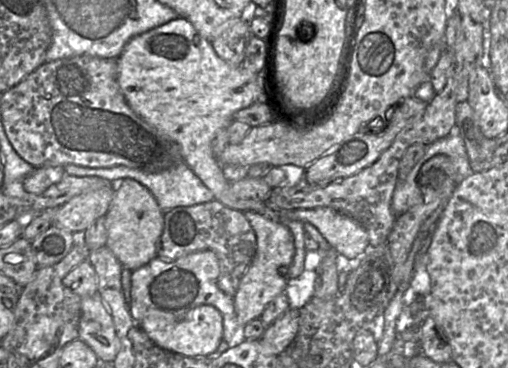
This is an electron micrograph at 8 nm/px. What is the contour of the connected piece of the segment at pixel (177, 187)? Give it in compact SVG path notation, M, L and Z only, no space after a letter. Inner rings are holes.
M181 162L178 165L160 173L143 173L139 170L128 167L87 168L70 164L65 165L63 168L65 174L69 176L98 177L107 179L113 184L116 184L126 178L133 179L151 192L164 214L176 207L187 207L208 203L214 199L210 189L203 184L203 182L184 162Z

